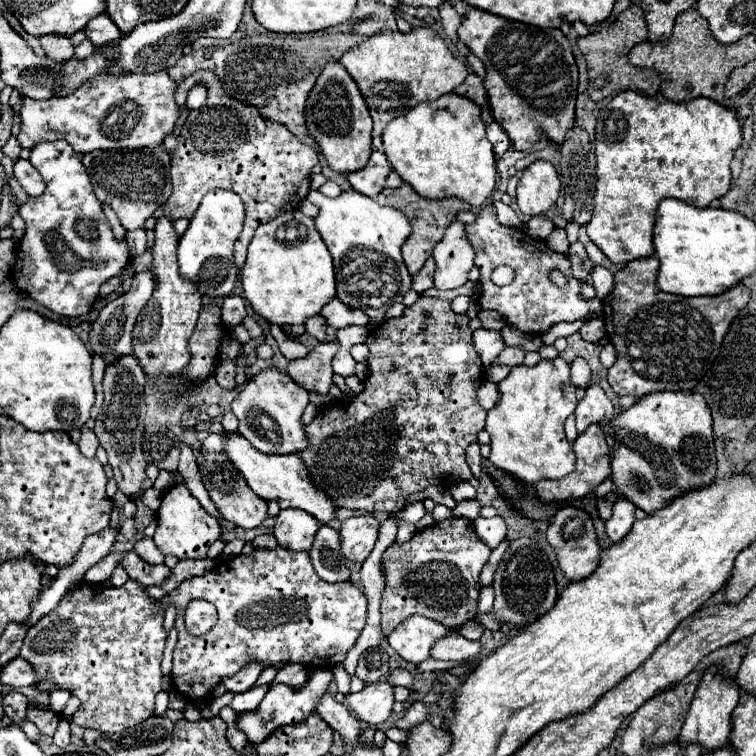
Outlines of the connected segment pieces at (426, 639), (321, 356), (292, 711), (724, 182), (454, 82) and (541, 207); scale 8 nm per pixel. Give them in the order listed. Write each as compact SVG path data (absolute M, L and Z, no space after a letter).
M414 614L406 618L404 624L398 624L398 628L394 628L394 632L388 636L388 642L406 662L418 664L430 656L430 648L436 640L454 632L458 630L448 630L446 626L436 624L426 616Z
M338 340L331 342L319 343L306 357L300 358L300 360L294 360L288 364L288 374L302 386L306 386L308 390L316 390L324 402L330 402L330 396L328 396L328 388L332 384L332 359L340 347Z
M314 668L310 672L306 684L302 688L298 688L298 690L294 690L288 684L276 684L266 692L264 700L260 702L260 706L256 710L238 714L236 726L246 734L246 738L250 742L260 742L260 740L264 740L264 736L268 736L268 732L272 732L272 728L278 728L278 726L284 726L284 724L304 722L316 710L322 696L328 692L330 682L332 682L332 672L328 668Z
M626 90L620 92L618 96L614 96L606 108L600 110L598 116L598 124L596 124L596 140L594 140L594 150L596 150L596 194L594 194L594 214L592 220L586 224L588 228L588 236L590 240L614 262L614 264L622 264L622 262L630 262L636 258L646 258L654 254L652 248L652 228L654 228L654 218L656 218L656 210L660 200L664 198L680 198L692 206L708 206L712 200L724 196L730 188L730 162L738 150L738 146L742 144L742 126L740 120L736 116L734 108L728 108L724 104L718 104L710 98L694 98L688 102L672 102L672 100L662 100L658 102L654 97L648 97L639 91Z
M414 28L408 34L374 34L368 42L350 48L350 52L340 58L340 64L356 80L366 100L366 106L374 120L374 136L380 136L390 120L406 114L418 102L436 100L452 92L468 76L466 64L454 58L446 42L430 28Z
M536 160L520 176L516 202L528 216L538 216L550 210L560 196L560 180L556 168L546 160Z

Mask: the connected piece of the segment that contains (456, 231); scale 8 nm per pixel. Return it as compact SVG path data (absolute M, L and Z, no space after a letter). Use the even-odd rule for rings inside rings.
M452 222L440 244L436 244L432 256L436 260L434 288L452 290L466 284L468 272L474 266L474 250L466 240L464 224Z

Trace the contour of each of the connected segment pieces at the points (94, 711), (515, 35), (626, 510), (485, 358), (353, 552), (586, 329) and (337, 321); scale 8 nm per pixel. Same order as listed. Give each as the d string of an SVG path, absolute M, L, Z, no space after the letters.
M128 580L120 588L106 588L102 584L78 584L76 592L68 592L60 604L38 620L24 638L20 658L28 660L40 674L46 674L46 692L54 688L66 688L80 698L82 706L72 716L74 724L82 728L98 728L114 734L134 724L144 722L154 714L154 698L162 690L162 650L166 632L162 628L164 610L146 598L144 586Z
M472 8L470 14L458 28L460 40L484 62L486 66L486 92L490 98L490 108L494 120L506 130L510 142L516 150L528 150L534 142L542 138L542 132L550 142L562 144L568 128L574 124L576 112L576 88L578 88L578 68L570 50L568 38L558 28L536 28L522 22L506 20L494 14L486 14L484 10Z
M622 498L614 504L614 514L606 522L606 532L612 542L620 542L632 530L632 524L636 522L634 510L636 510L636 506L628 500L622 500Z
M480 328L472 334L472 342L474 342L474 350L480 356L484 368L490 366L500 356L500 352L504 348L504 340L502 340L498 330Z
M372 514L346 518L340 526L340 548L348 560L364 562L378 540L380 522Z
M592 318L591 320L587 320L579 330L578 334L580 334L586 342L598 342L600 338L606 336L602 318Z
M334 298L332 302L328 302L322 312L320 312L326 322L334 328L346 328L350 324L356 324L356 326L366 326L368 324L368 316L356 308L348 308L344 306L338 298Z

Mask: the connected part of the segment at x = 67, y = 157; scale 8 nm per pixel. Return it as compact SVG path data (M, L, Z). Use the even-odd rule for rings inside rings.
M66 140L36 144L32 148L32 154L28 160L42 174L42 178L46 182L46 190L42 196L30 198L26 204L20 206L20 216L26 222L26 234L18 244L16 264L10 274L12 282L18 286L20 292L28 294L38 304L50 308L52 312L56 312L60 316L88 314L92 310L94 300L98 298L100 286L108 278L118 276L130 262L130 248L120 246L120 242L114 240L112 228L104 216L102 204L94 196L92 182L86 174L86 168L80 162L80 154L76 154Z

